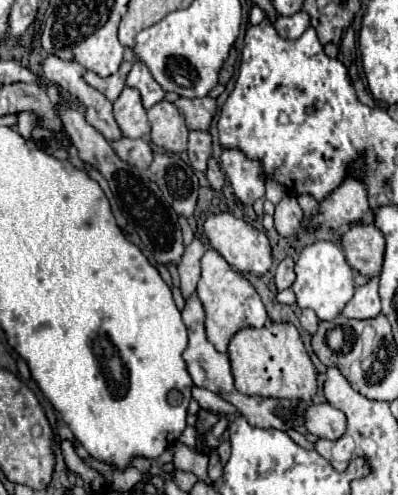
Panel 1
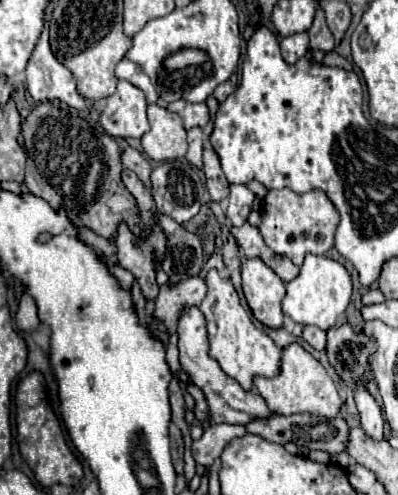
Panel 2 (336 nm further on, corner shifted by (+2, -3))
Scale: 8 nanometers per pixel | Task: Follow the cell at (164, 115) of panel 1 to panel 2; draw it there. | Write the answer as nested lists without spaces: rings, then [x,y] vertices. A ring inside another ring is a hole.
[[[158,104],[148,106],[150,132],[142,136],[144,154],[156,162],[182,158],[186,154],[186,130],[178,114],[160,108]]]

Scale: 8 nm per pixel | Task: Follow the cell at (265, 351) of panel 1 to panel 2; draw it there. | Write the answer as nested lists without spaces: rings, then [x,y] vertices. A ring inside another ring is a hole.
[[[296,342],[284,348],[280,374],[276,378],[262,378],[262,376],[254,378],[254,388],[266,400],[268,408],[280,416],[292,416],[292,414],[306,412],[312,416],[322,416],[326,420],[332,420],[340,414],[340,408],[344,404],[344,400],[338,394],[336,382],[328,376],[324,366]]]

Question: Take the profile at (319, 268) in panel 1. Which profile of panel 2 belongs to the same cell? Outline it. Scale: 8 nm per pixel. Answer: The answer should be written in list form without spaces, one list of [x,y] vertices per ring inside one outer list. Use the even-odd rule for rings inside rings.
[[[306,254],[304,264],[300,266],[300,274],[286,284],[286,298],[282,302],[284,314],[288,314],[294,322],[302,326],[318,326],[322,330],[330,330],[344,314],[352,294],[352,280],[348,270],[326,256]]]

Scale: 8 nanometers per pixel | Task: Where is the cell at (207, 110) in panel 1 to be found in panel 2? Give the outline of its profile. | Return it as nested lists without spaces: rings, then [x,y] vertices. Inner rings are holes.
[[[176,100],[176,102],[170,102],[166,106],[170,112],[176,112],[182,122],[184,122],[184,128],[190,130],[194,126],[200,126],[204,128],[210,120],[210,114],[208,114],[208,106],[202,102],[202,104],[190,104],[186,100]]]

